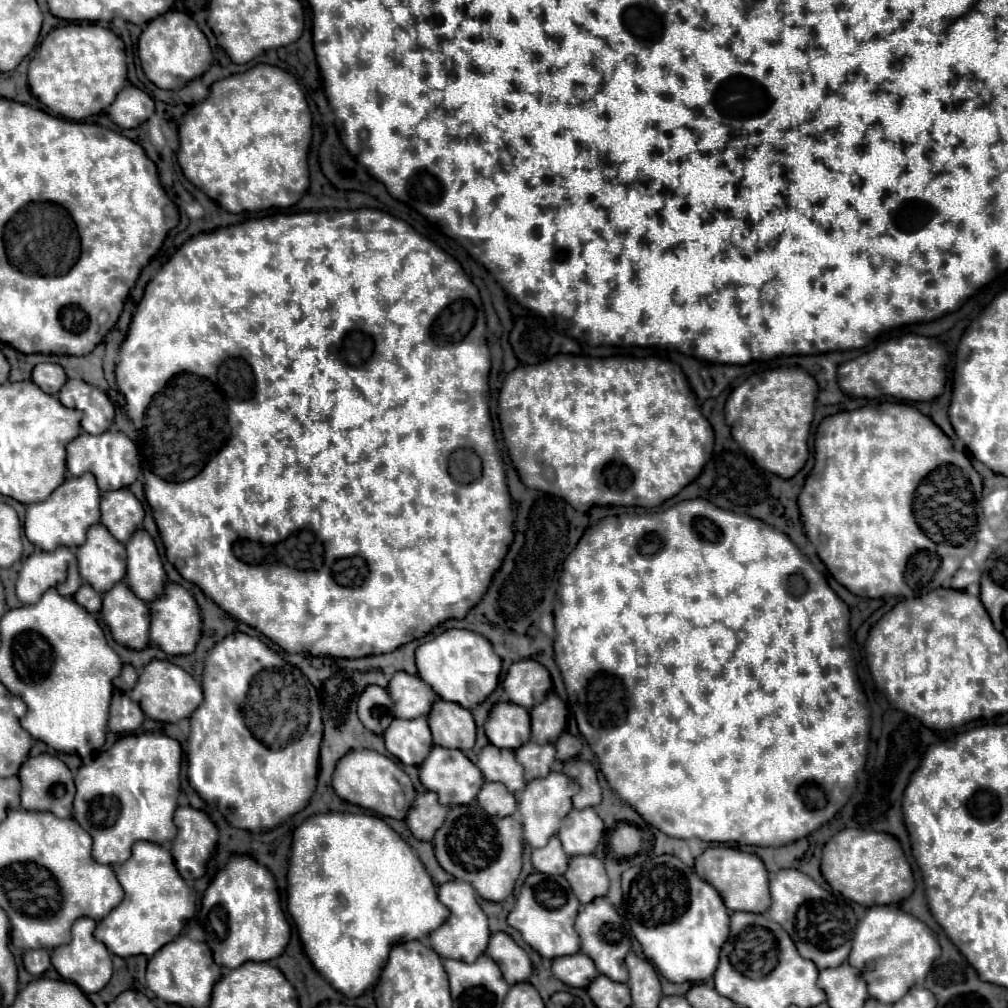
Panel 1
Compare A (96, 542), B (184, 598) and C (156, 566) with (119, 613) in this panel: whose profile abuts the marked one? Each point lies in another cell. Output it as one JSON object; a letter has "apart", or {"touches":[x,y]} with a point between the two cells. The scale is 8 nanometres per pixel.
{"A":{"touches":[112,586]},"B":{"touches":[149,624]},"C":{"touches":[134,593]}}

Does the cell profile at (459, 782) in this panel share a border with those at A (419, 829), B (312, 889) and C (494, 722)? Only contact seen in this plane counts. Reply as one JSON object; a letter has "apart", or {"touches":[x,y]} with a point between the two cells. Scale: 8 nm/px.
{"A":{"touches":[437,798]},"B":"apart","C":"apart"}

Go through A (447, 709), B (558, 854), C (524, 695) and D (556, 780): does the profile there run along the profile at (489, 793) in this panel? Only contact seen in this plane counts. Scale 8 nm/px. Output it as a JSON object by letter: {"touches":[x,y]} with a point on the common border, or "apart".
{"A":"apart","B":"apart","C":"apart","D":{"touches":[516,804]}}

